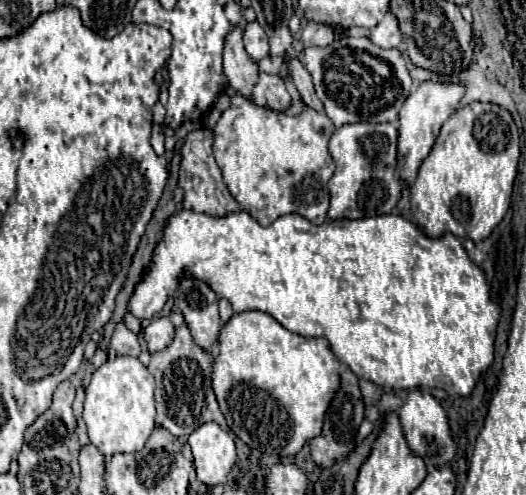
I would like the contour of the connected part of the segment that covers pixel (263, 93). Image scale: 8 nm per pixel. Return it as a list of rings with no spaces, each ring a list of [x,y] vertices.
[[[260,72],[260,78],[252,88],[250,100],[256,106],[264,106],[264,108],[270,108],[274,112],[286,112],[290,102],[292,102],[290,94],[286,92],[284,80],[280,76],[272,76],[266,72]]]

